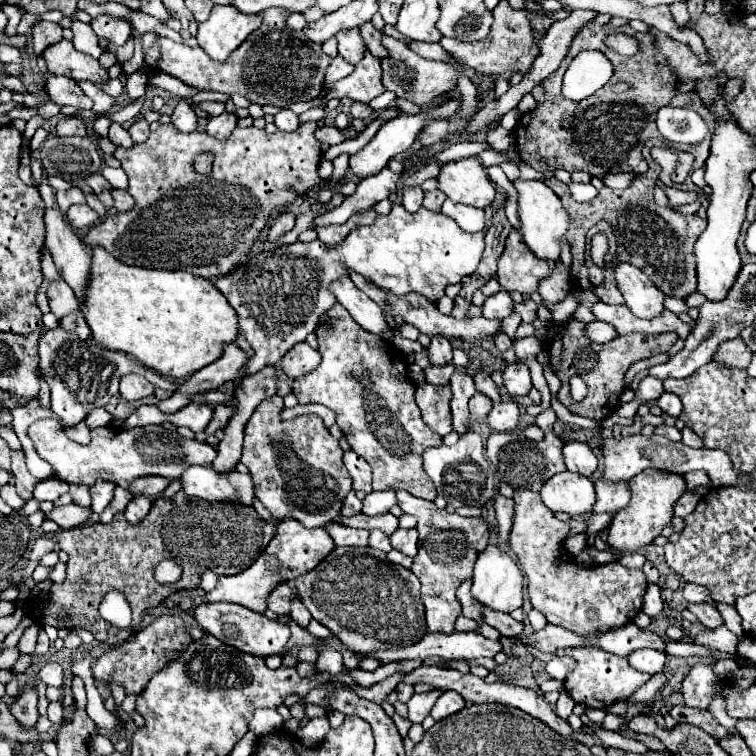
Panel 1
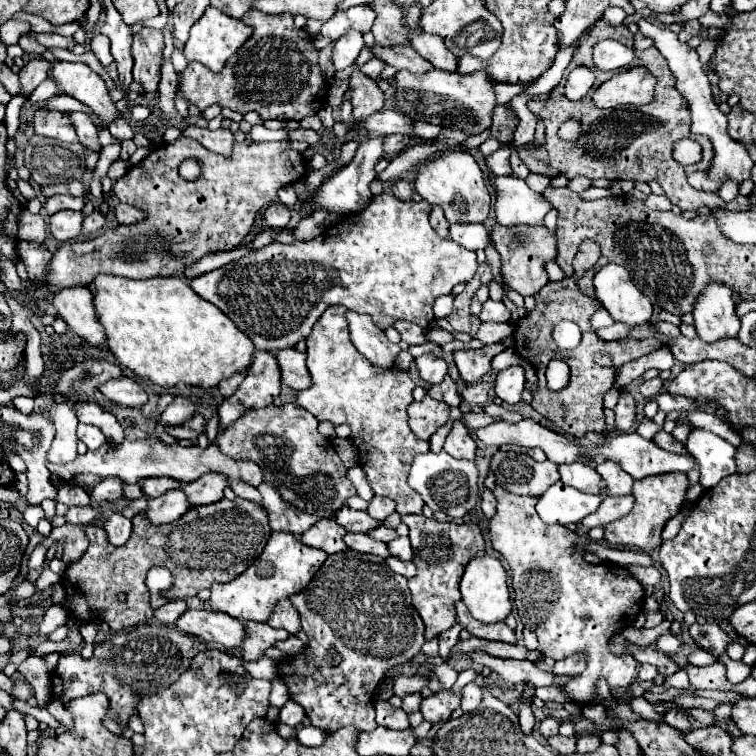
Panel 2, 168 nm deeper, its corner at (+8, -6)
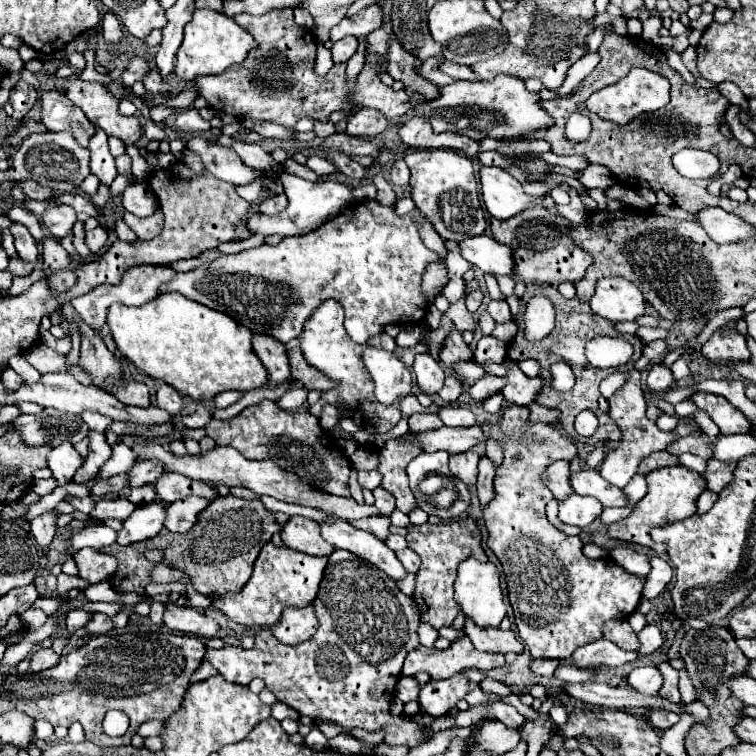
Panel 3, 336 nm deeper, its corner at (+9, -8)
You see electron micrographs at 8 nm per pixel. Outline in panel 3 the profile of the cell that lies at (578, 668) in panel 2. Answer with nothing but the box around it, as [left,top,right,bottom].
[573,639,637,667]

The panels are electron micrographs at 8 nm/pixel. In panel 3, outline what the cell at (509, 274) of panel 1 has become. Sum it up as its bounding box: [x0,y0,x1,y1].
[491,205,593,285]

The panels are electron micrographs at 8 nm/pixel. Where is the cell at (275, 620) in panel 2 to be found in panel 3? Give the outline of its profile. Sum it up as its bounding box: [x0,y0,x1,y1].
[271,605,317,645]

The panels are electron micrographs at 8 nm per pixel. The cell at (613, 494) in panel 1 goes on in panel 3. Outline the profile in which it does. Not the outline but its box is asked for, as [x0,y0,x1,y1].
[599,369,679,489]

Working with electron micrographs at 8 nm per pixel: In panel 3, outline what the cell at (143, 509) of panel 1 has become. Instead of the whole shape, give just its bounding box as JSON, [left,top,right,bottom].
[67,525,117,555]

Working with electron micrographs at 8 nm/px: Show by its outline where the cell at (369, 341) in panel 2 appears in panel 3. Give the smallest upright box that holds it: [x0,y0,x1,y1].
[363,347,411,405]

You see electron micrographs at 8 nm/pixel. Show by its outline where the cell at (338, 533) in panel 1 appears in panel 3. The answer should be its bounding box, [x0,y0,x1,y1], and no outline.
[281,517,335,555]

